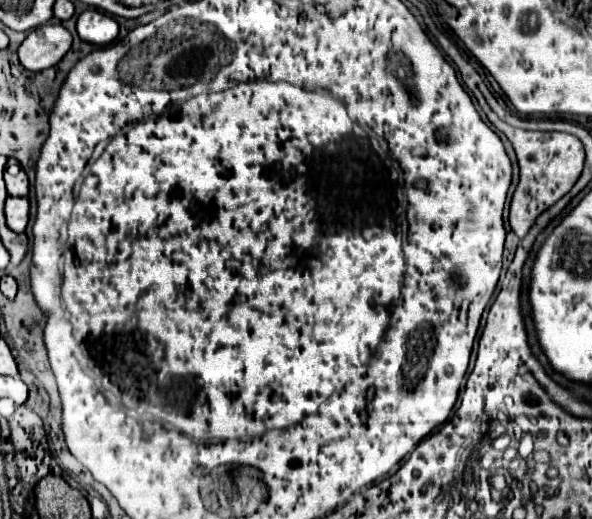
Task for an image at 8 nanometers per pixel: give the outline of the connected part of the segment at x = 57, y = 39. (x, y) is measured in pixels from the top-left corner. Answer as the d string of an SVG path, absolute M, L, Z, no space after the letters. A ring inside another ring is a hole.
M46 24L32 30L18 48L20 62L26 70L40 72L50 66L56 66L62 56L70 50L72 36L60 24Z

